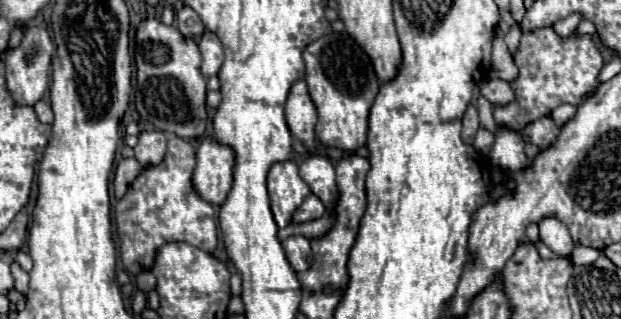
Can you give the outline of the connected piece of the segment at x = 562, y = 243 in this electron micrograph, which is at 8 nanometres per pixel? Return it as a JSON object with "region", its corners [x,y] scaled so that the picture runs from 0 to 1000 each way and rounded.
{"region":[[[876,683],[870,702],[870,746],[873,759],[895,796],[902,796],[905,809],[918,809],[918,790],[924,777],[921,740],[915,727],[915,715],[895,690],[895,683]]]}

